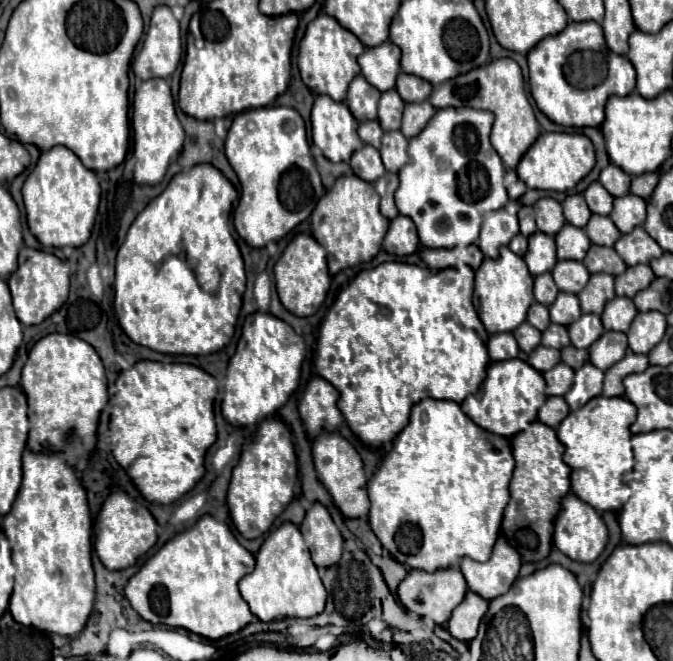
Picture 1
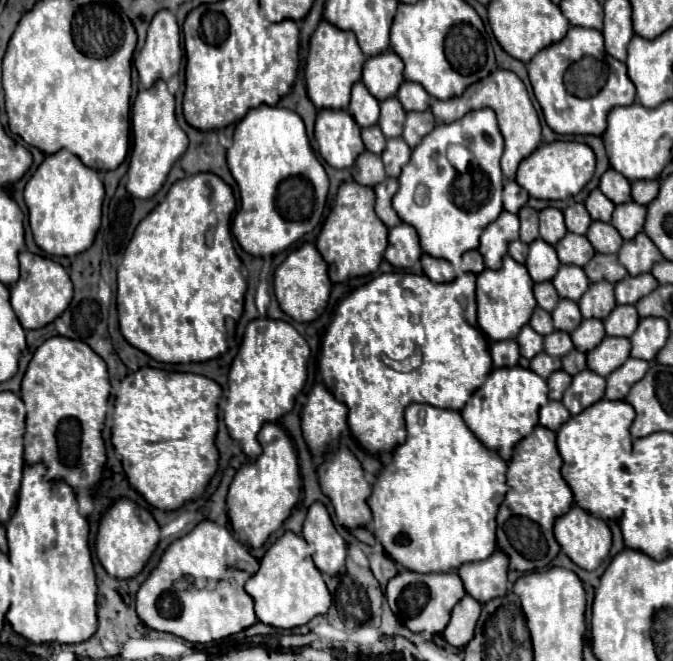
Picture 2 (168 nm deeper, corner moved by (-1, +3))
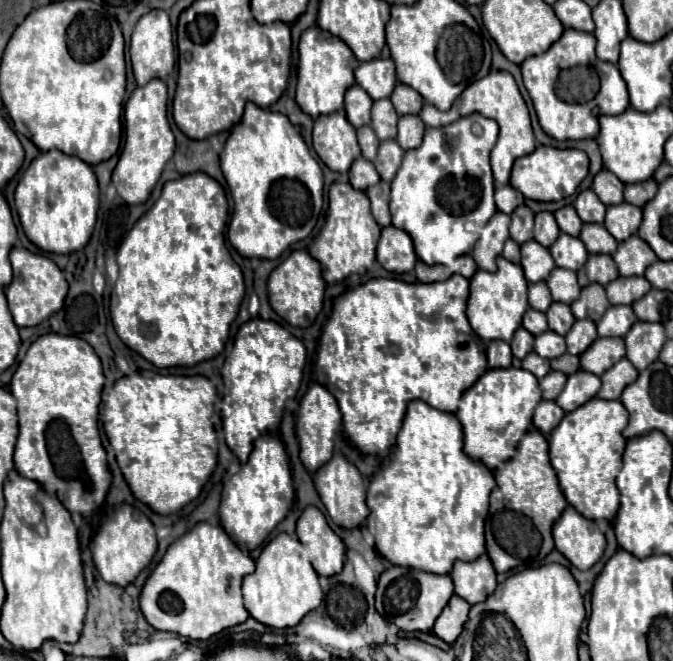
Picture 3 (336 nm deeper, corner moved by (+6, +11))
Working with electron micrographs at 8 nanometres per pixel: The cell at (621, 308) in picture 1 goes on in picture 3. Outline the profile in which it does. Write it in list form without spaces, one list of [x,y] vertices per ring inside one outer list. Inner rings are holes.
[[[616,304],[606,310],[606,314],[598,322],[598,334],[600,336],[624,336],[628,328],[636,322],[636,314],[630,306]]]

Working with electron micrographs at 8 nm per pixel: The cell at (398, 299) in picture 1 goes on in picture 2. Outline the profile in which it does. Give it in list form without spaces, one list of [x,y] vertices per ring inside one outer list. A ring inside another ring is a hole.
[[[391,272],[391,274],[381,274],[377,278],[373,278],[369,284],[360,286],[351,290],[344,298],[339,302],[337,310],[334,312],[331,326],[325,334],[325,340],[323,340],[323,348],[321,348],[321,360],[319,360],[319,370],[321,370],[321,376],[323,376],[323,382],[327,386],[327,390],[341,402],[345,402],[349,406],[349,428],[353,432],[353,436],[361,442],[361,446],[369,452],[369,454],[379,454],[379,452],[385,452],[385,450],[393,450],[397,448],[399,444],[403,444],[405,440],[405,420],[403,420],[403,412],[407,408],[407,404],[411,402],[425,402],[425,404],[431,404],[431,406],[437,406],[437,408],[447,408],[447,410],[461,410],[463,404],[469,400],[469,396],[475,392],[475,388],[479,388],[479,384],[483,384],[483,380],[487,378],[487,372],[491,372],[493,368],[493,362],[491,362],[491,354],[489,354],[489,342],[487,338],[483,336],[483,332],[477,328],[475,324],[475,274],[471,272],[465,272],[461,274],[459,278],[455,278],[453,282],[449,284],[437,284],[437,282],[431,282],[427,276],[415,276],[415,274],[407,274],[407,272]],[[419,346],[423,350],[423,364],[413,370],[413,372],[395,372],[391,370],[389,366],[385,366],[381,362],[381,355],[386,354],[389,358],[397,361],[404,360],[413,355],[415,349]]]

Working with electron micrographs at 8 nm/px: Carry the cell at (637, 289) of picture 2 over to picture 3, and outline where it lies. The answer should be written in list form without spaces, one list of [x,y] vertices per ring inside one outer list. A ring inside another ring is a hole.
[[[630,276],[630,278],[616,278],[612,284],[606,286],[606,294],[610,304],[632,304],[640,296],[644,296],[652,284],[644,276]]]

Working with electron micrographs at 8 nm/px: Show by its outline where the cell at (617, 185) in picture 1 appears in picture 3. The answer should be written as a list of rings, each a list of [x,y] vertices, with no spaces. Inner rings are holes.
[[[602,168],[602,170],[594,176],[592,190],[598,194],[598,198],[600,198],[606,206],[624,202],[624,198],[622,198],[624,184],[622,184],[608,168]]]

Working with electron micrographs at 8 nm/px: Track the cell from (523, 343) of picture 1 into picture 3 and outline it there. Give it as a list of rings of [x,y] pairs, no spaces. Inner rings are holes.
[[[520,326],[520,328],[514,332],[514,338],[512,338],[512,342],[510,342],[512,354],[522,360],[528,352],[532,352],[532,344],[534,344],[534,336],[532,336],[526,328]]]

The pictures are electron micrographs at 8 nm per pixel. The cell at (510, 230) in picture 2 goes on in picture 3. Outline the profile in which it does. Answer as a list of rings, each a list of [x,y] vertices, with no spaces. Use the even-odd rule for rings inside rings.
[[[496,212],[480,230],[480,238],[472,250],[472,258],[476,260],[478,268],[484,268],[486,272],[496,272],[496,256],[502,254],[504,242],[510,236],[508,228],[510,216],[504,212]]]

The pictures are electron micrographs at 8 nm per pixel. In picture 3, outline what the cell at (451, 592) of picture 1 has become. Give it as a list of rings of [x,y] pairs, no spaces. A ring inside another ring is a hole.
[[[388,566],[378,578],[376,610],[404,632],[414,632],[414,630],[428,632],[432,630],[436,618],[440,616],[452,594],[454,594],[454,584],[450,574],[440,576],[404,566]]]

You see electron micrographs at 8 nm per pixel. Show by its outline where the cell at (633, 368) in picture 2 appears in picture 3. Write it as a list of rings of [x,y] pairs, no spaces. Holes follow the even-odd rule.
[[[622,358],[618,364],[614,364],[612,368],[608,368],[600,378],[602,378],[602,388],[598,392],[600,398],[606,400],[618,400],[622,390],[632,384],[638,376],[638,370],[634,368],[634,364],[628,358]]]

